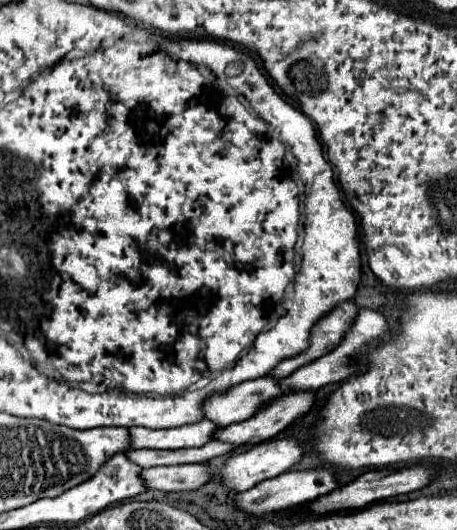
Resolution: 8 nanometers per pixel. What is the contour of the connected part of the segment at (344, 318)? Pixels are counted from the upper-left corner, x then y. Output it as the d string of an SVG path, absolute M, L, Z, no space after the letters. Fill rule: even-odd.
M344 302L338 304L328 316L324 316L312 330L312 342L310 348L290 360L284 360L284 364L278 366L278 370L270 372L274 376L286 378L290 376L294 370L314 362L316 358L328 354L330 350L334 350L346 336L346 332L350 330L350 326L354 324L358 316L358 306L354 302Z

